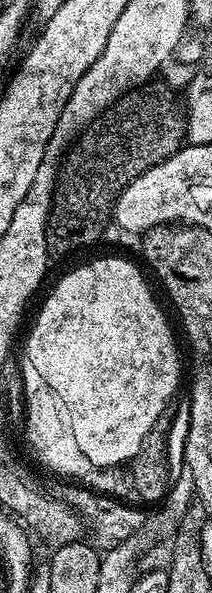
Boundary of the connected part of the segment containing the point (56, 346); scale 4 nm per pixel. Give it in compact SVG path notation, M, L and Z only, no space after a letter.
M99 257L96 261L89 262L88 265L79 265L76 269L69 270L52 287L51 294L44 299L43 306L40 307L39 314L36 315L35 322L32 323L31 330L27 333L25 356L30 361L36 361L40 371L45 371L47 381L50 385L55 385L56 391L65 393L67 407L71 409L73 431L79 436L79 445L83 445L83 453L87 453L91 461L99 461L99 465L105 466L108 470L115 465L126 466L133 459L133 455L141 451L141 443L145 443L145 435L149 435L149 427L153 427L157 415L161 415L161 411L165 410L165 405L176 396L175 388L179 385L179 349L175 346L171 325L167 322L162 307L155 302L155 297L151 294L142 271L133 262L126 261L123 257Z

